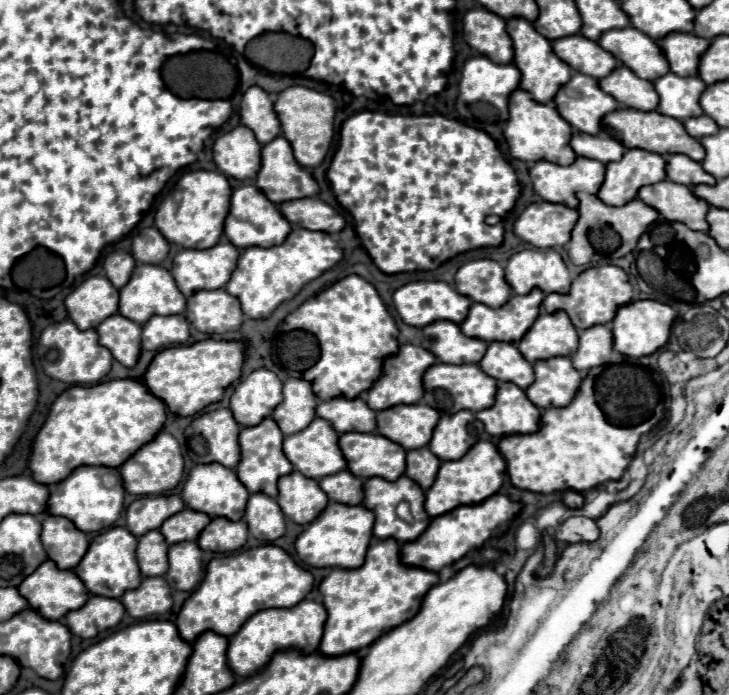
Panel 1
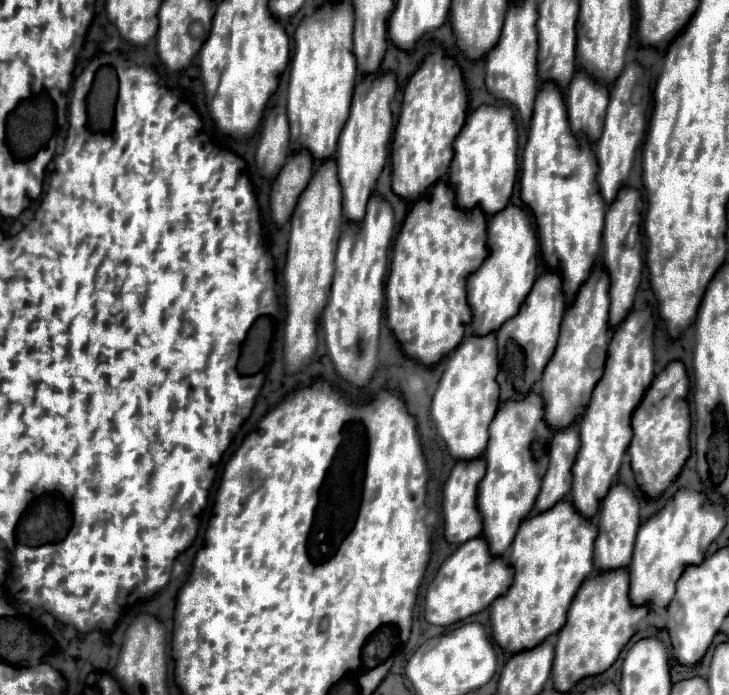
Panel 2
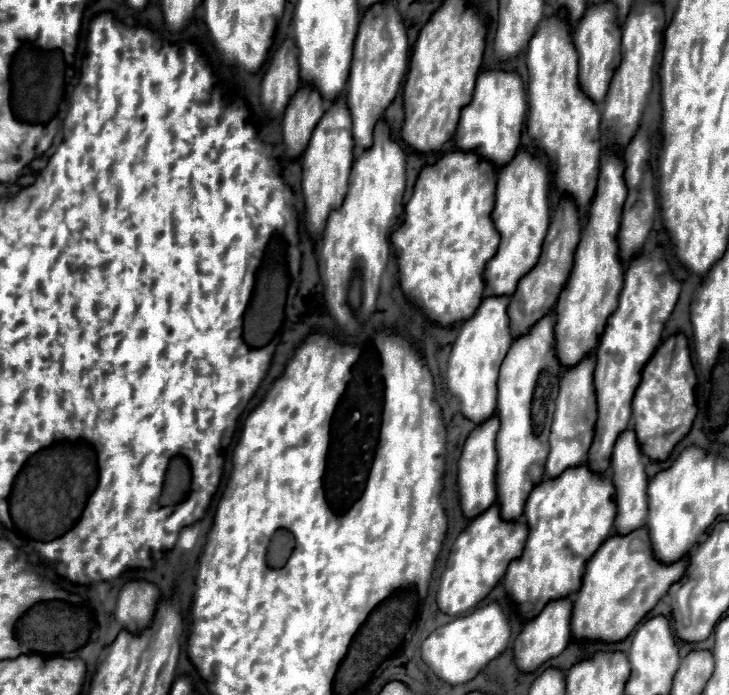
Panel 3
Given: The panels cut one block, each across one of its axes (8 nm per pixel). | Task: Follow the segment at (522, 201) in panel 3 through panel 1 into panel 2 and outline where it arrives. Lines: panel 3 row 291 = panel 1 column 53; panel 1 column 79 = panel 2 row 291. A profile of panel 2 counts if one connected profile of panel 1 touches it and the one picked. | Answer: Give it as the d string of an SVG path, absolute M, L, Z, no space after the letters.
M512 202L492 214L488 220L488 248L490 254L484 264L468 276L468 304L472 308L470 332L476 334L498 330L512 318L538 276L538 234L532 214Z

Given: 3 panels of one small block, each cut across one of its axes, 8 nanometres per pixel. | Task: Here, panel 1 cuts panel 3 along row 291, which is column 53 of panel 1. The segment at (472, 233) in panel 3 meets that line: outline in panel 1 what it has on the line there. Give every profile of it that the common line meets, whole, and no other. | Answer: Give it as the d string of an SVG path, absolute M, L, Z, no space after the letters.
M106 380L94 386L72 386L64 390L54 404L50 406L48 418L44 426L40 428L34 444L32 454L28 458L28 468L32 470L32 478L40 484L56 484L64 480L74 468L90 464L90 466L108 466L118 468L132 456L142 444L152 440L156 432L160 432L162 424L166 420L166 408L164 402L148 394L142 382L136 380Z

